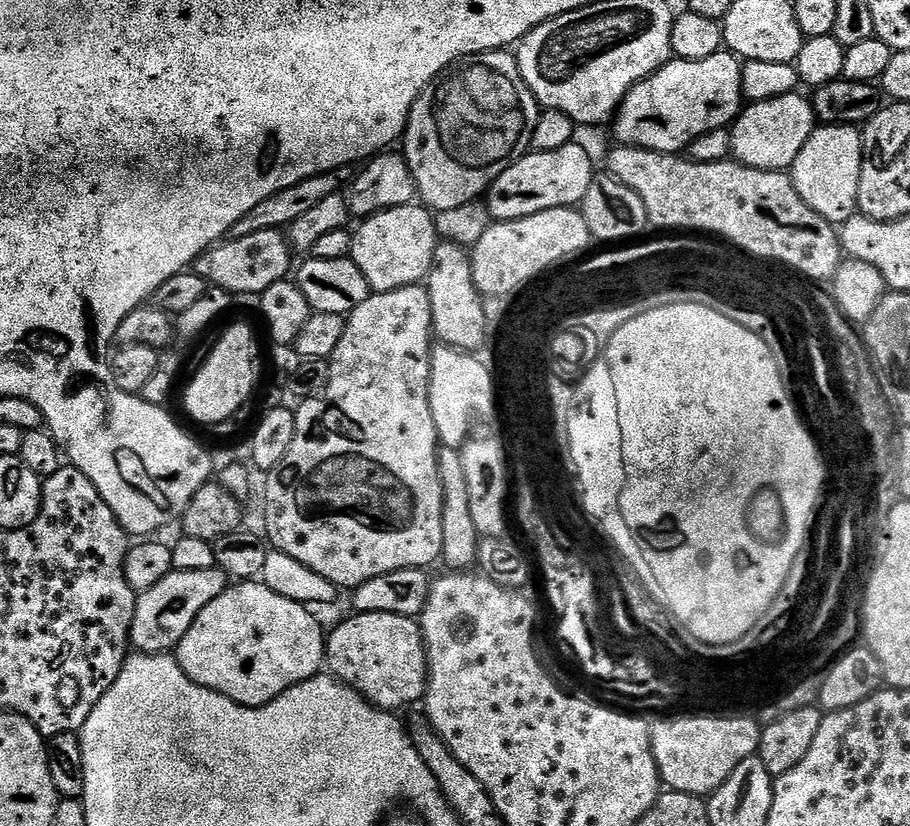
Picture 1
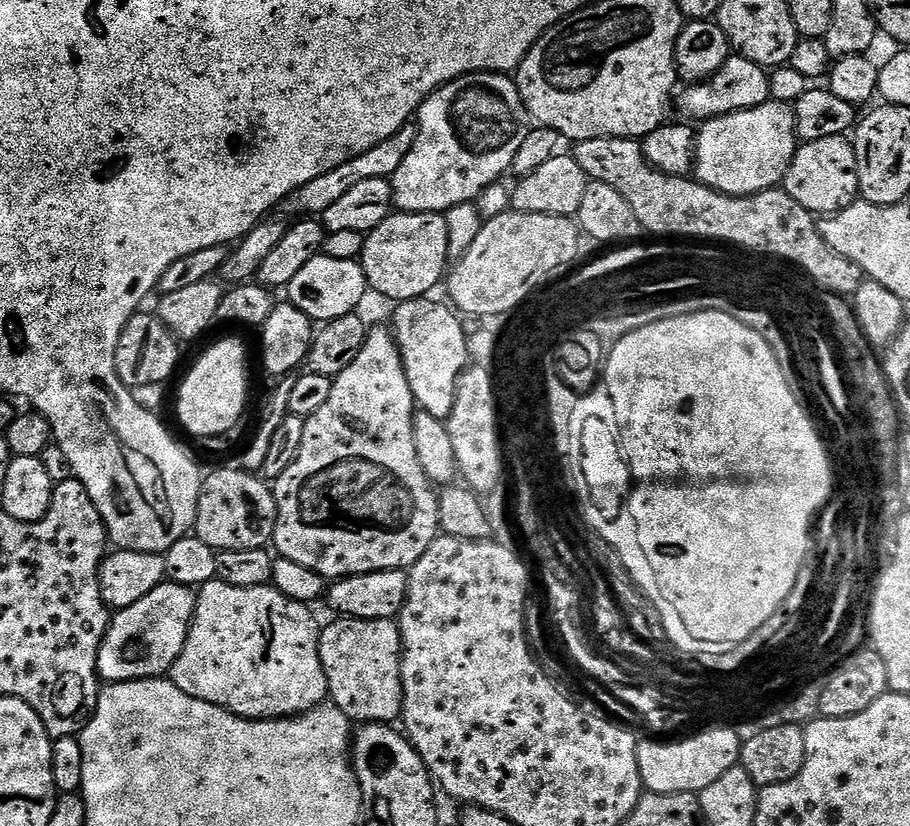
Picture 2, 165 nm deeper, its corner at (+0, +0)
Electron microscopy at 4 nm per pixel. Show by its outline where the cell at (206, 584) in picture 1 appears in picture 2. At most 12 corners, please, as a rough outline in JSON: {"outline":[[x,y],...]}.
{"outline":[[165,582],[111,617],[96,675],[171,673],[193,589]]}

